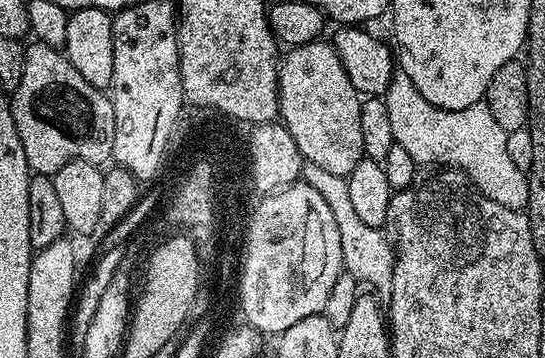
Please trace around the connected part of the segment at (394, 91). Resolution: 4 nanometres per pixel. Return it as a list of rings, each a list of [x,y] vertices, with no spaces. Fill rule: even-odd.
[[[401,72],[395,73],[389,84],[386,85],[384,101],[388,108],[388,116],[394,121],[392,124],[394,144],[404,148],[404,152],[408,152],[408,156],[412,156],[412,160],[419,167],[462,170],[466,173],[467,178],[488,196],[488,200],[496,200],[496,204],[504,204],[504,208],[525,211],[528,204],[527,171],[523,167],[521,170],[514,163],[514,158],[510,155],[510,142],[506,139],[509,138],[508,131],[500,128],[500,124],[496,124],[485,101],[459,110],[441,110],[428,104],[428,100],[424,100],[424,96],[420,96],[420,92],[416,92],[416,84],[412,84],[412,80],[408,80],[408,76]]]

